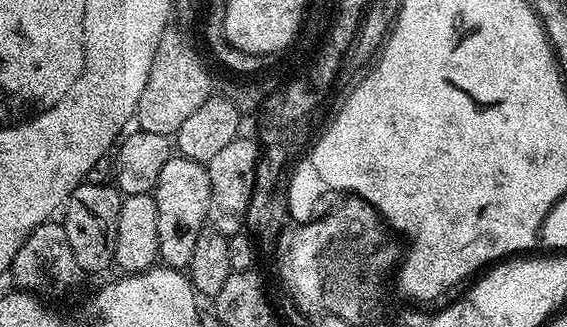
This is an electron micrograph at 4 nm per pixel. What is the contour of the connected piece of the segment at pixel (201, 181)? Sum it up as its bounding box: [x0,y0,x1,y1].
[152,154,212,270]

